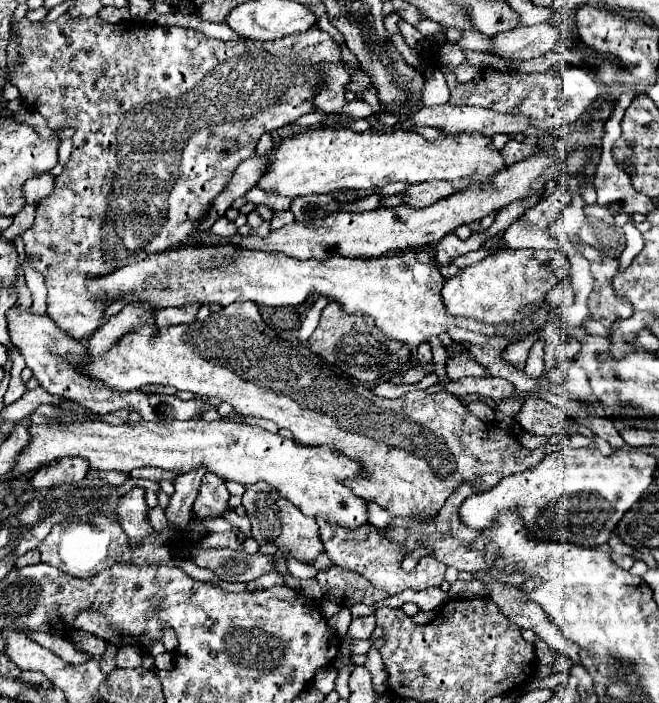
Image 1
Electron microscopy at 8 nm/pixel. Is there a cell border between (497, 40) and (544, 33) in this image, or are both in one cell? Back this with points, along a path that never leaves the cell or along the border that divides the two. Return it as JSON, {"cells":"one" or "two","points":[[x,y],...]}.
{"cells":"one","points":[[521,43]]}

